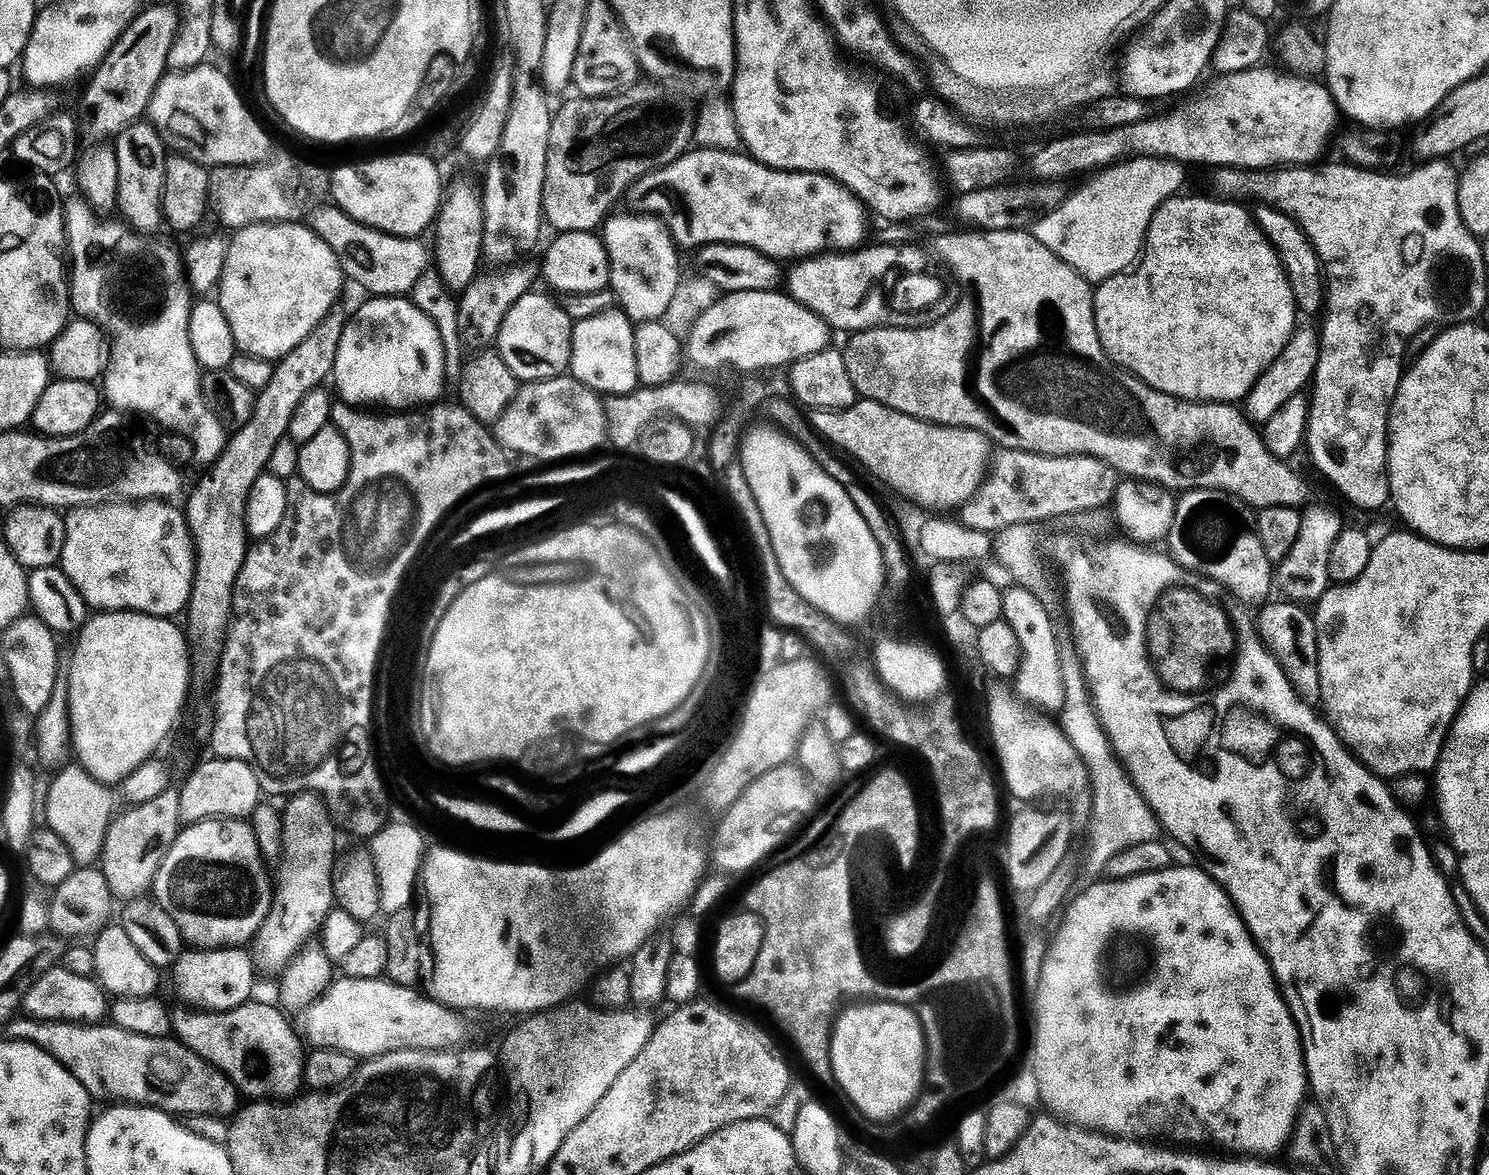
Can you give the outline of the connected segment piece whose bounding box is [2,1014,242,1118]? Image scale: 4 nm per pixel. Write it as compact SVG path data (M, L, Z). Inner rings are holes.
M27 1014L9 1020L2 1032L7 1039L24 1040L49 1052L74 1074L74 1078L78 1078L78 1082L82 1082L93 1098L109 1096L112 1102L161 1108L177 1118L228 1118L237 1111L236 1103L242 1100L236 1085L223 1072L175 1038L134 1034L108 1022L75 1024L69 1020L33 1020Z

